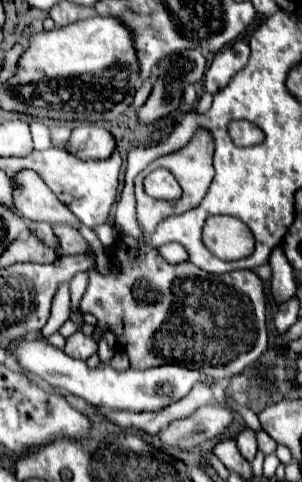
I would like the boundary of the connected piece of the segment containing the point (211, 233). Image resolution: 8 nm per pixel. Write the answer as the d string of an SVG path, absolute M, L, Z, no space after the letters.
M230 215L208 217L202 229L202 243L216 257L238 259L254 251L254 237L250 235L250 229Z

